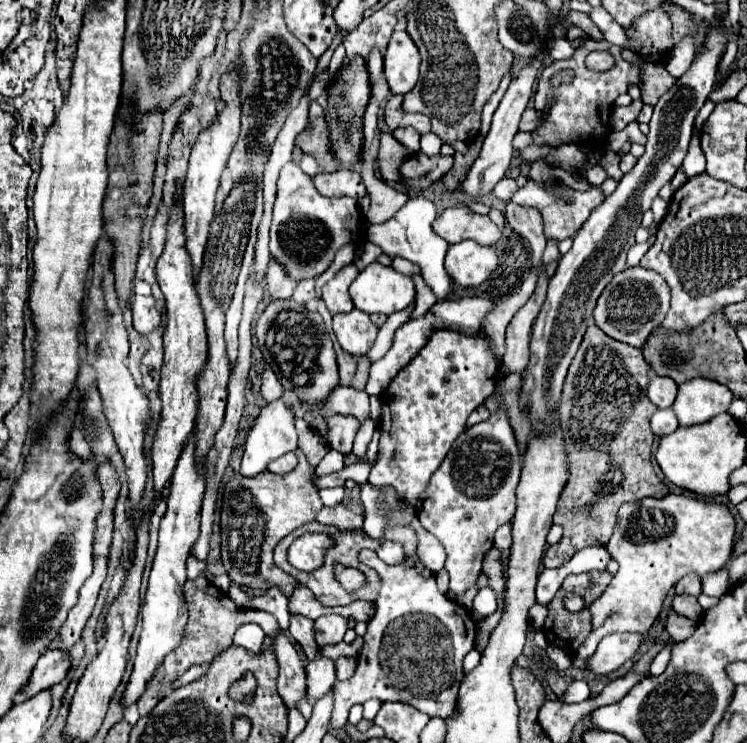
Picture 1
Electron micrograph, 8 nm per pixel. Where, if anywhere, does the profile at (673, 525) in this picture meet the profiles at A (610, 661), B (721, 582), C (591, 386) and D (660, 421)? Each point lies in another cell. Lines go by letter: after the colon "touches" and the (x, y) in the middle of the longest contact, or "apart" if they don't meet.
A: touches (607, 635)
B: touches (714, 571)
C: touches (632, 502)
D: apart

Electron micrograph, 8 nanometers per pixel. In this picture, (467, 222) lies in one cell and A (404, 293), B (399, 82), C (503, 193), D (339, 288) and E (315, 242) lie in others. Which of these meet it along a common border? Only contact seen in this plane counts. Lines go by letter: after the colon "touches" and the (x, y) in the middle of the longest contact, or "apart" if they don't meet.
A: apart
B: apart
C: apart
D: apart
E: apart

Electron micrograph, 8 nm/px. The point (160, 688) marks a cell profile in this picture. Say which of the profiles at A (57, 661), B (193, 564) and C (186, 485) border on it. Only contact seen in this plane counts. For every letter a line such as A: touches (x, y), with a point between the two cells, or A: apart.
A: apart
B: touches (197, 575)
C: touches (177, 643)

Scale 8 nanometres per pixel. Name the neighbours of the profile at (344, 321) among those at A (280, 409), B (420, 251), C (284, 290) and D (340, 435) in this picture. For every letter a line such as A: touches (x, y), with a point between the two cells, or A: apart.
A: apart
B: apart
C: apart
D: apart

